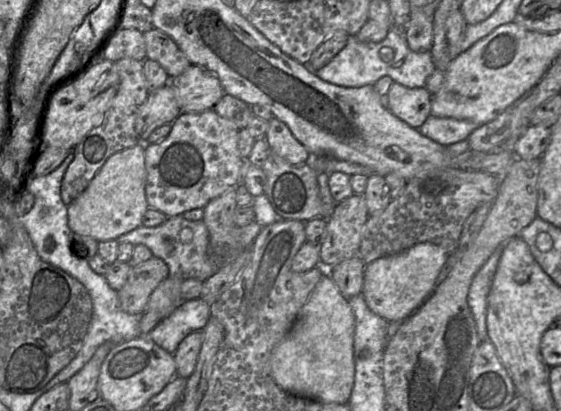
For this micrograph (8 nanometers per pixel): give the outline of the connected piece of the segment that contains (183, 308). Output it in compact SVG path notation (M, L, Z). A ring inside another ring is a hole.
M201 298L186 300L169 316L162 319L147 337L173 354L187 335L204 329L209 317L210 304Z

